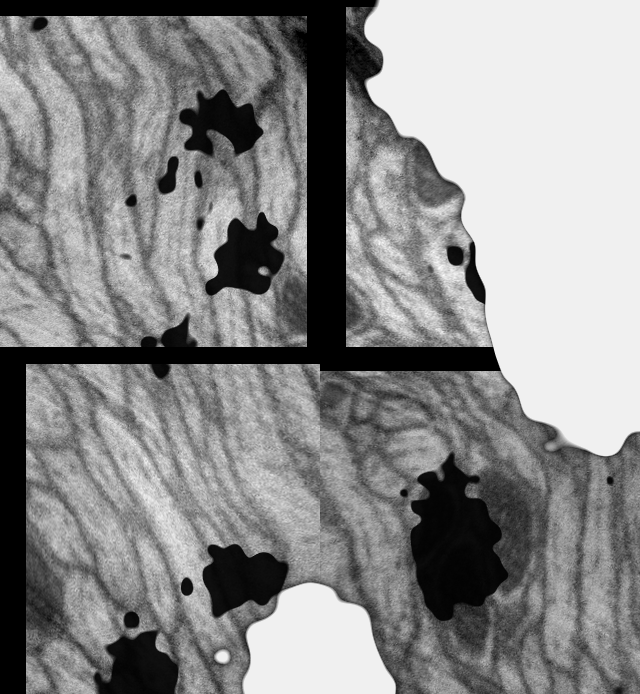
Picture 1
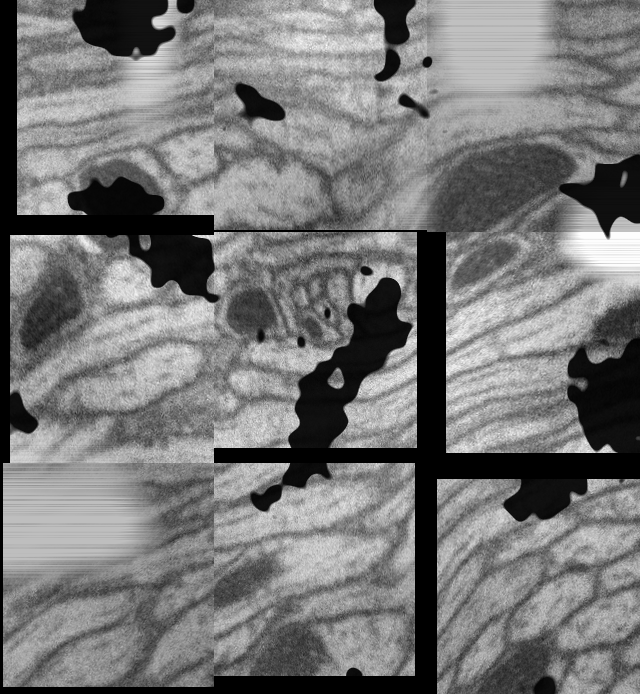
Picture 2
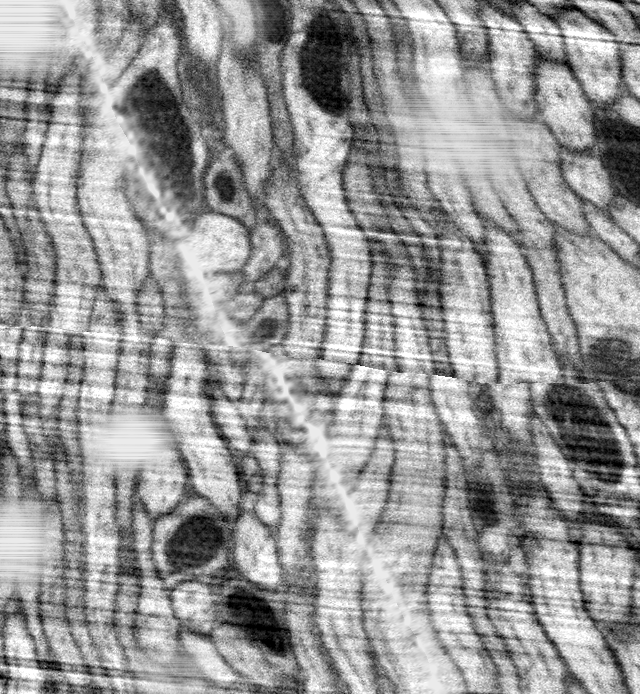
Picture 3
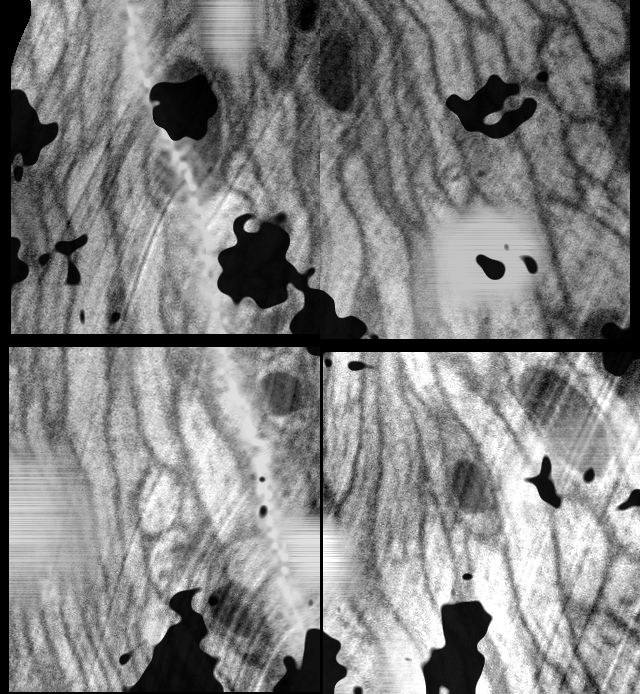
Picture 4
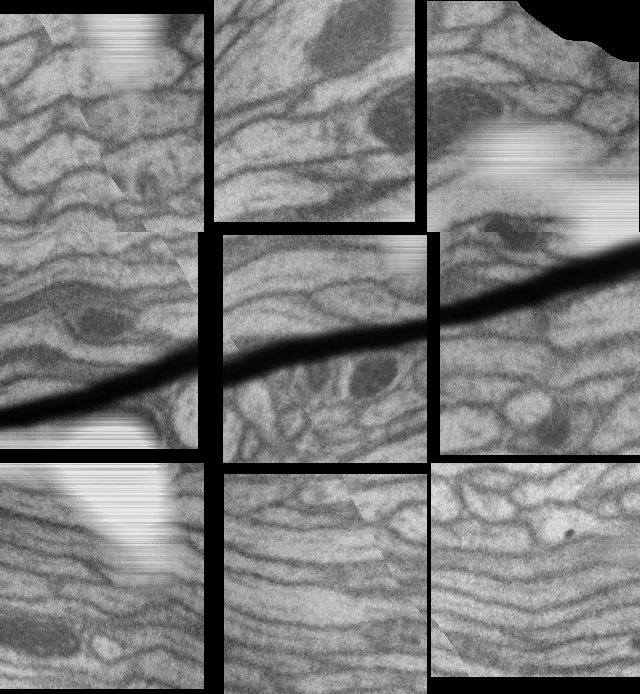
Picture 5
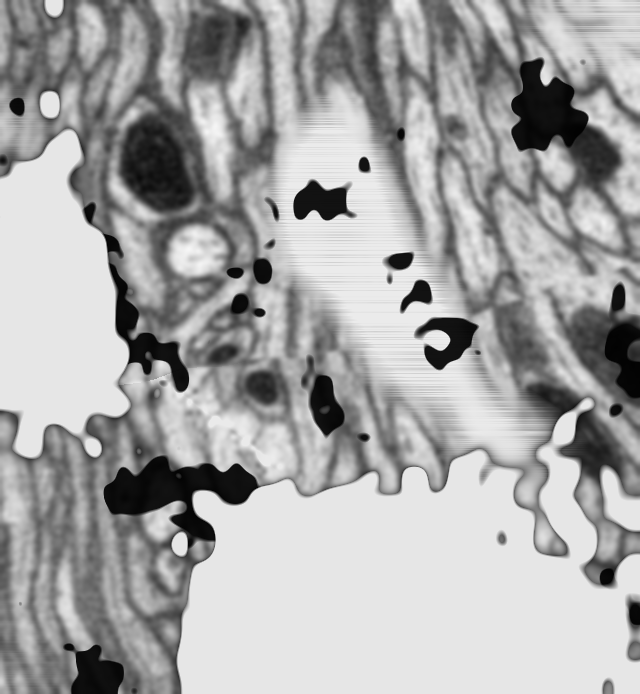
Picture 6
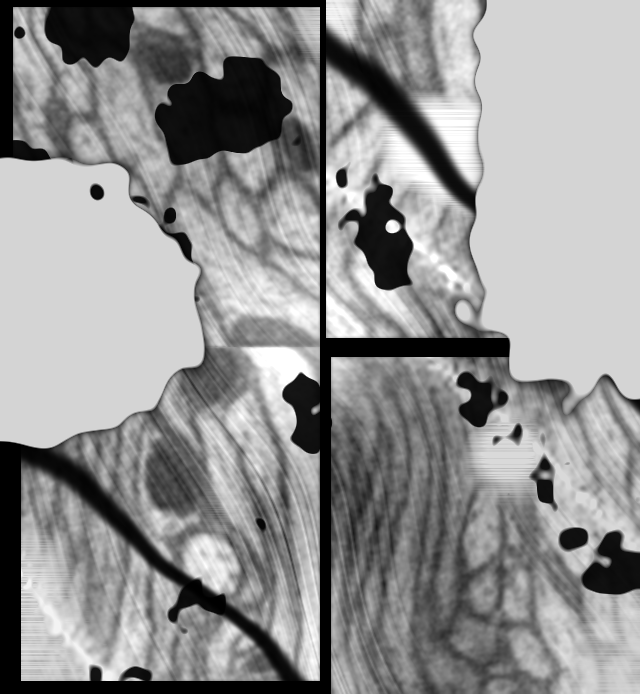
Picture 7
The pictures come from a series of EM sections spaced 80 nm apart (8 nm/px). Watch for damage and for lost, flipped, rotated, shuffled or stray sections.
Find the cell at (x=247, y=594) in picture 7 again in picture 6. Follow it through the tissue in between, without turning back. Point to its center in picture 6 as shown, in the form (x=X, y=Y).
(x=242, y=255)

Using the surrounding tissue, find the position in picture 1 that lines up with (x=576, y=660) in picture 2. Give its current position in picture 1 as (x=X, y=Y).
(x=48, y=673)

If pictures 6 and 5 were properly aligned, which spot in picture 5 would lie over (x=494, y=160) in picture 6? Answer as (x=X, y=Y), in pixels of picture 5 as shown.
(x=164, y=142)

